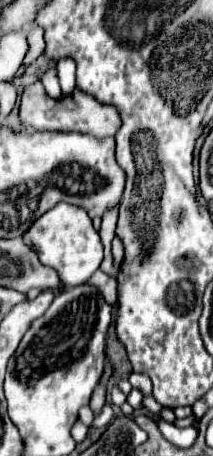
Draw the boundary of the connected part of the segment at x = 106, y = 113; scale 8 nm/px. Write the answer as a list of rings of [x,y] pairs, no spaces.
[[[35,82],[33,86],[27,86],[21,96],[21,106],[19,106],[19,120],[23,126],[33,128],[33,130],[61,130],[61,132],[81,132],[81,134],[91,134],[97,138],[113,136],[121,128],[121,116],[117,114],[115,106],[97,102],[95,98],[89,98],[89,94],[81,90],[73,90],[71,96],[61,96],[59,100],[53,100],[47,96],[45,88],[41,82]]]

